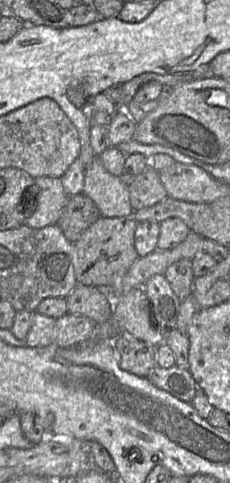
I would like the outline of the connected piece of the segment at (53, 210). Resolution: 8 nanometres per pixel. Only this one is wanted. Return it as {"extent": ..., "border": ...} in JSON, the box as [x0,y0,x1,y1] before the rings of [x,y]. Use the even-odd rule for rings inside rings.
{"extent":[22,176,69,229],"border":[[[43,176],[34,178],[34,183],[24,191],[22,198],[29,203],[24,224],[39,229],[57,224],[69,195],[61,178]]]}

